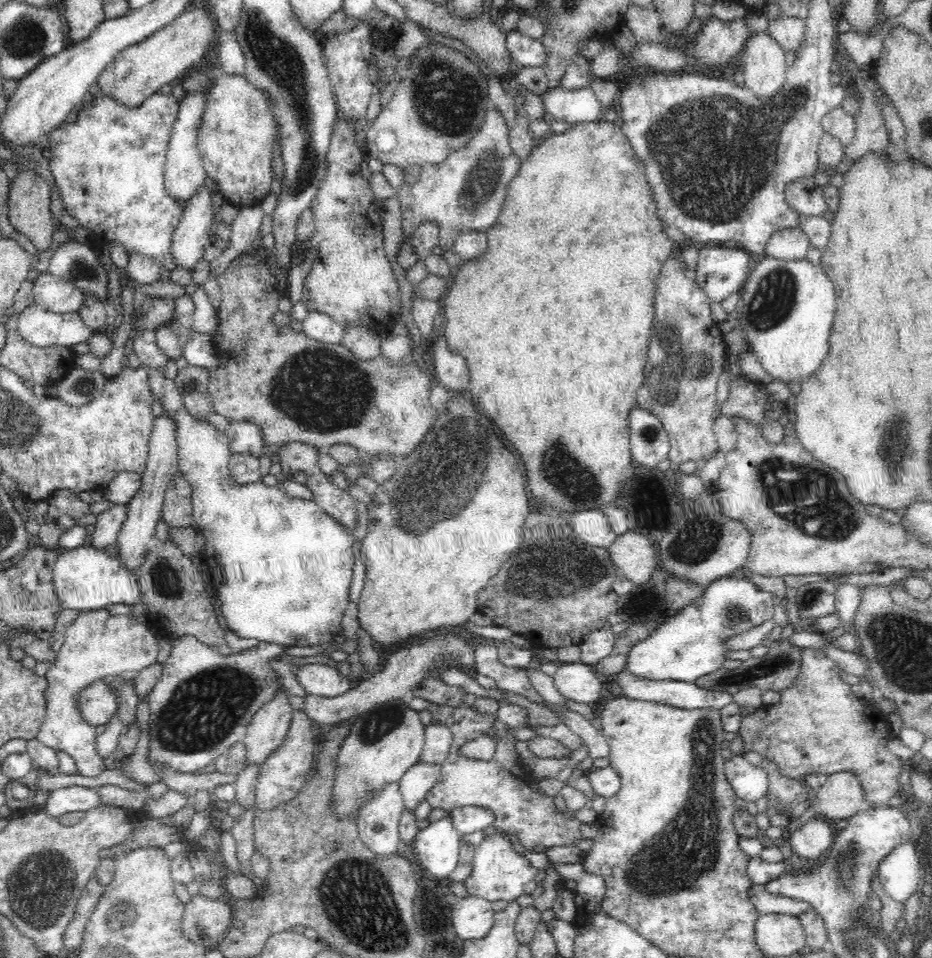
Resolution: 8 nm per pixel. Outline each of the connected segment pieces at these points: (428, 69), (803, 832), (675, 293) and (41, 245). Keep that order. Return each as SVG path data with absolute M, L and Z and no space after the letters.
M435 42L420 45L415 50L396 88L390 101L364 132L362 150L368 160L376 159L383 166L390 164L403 171L409 166L438 165L447 160L452 152L466 145L478 132L491 102L488 98L488 79L476 63L460 51Z
M825 818L811 819L787 839L792 851L803 860L815 860L826 854L834 841L833 825Z
M668 258L659 265L656 277L656 318L651 326L650 344L647 364L645 365L645 384L637 392L637 405L644 408L661 422L668 437L670 450L667 458L672 464L682 464L688 460L706 460L719 446L714 435L716 418L718 379L724 370L724 357L728 347L724 341L724 333L718 323L710 316L711 300L696 282L686 277L678 259Z
M32 169L11 173L8 185L8 216L10 224L27 236L39 252L52 244L52 232L56 227L50 213L50 188L46 180Z

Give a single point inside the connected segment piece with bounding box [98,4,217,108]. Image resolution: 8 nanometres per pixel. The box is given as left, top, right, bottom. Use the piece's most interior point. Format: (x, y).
(138, 71)

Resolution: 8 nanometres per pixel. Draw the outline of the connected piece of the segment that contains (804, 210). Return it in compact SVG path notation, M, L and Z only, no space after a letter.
M798 177L786 184L786 200L799 214L824 218L824 212L829 209L822 189L814 178Z

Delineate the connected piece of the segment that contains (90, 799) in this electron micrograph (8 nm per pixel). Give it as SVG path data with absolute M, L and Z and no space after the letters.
M69 786L58 788L49 794L43 810L45 814L58 820L62 814L67 812L86 812L90 808L100 806L100 804L98 789Z

